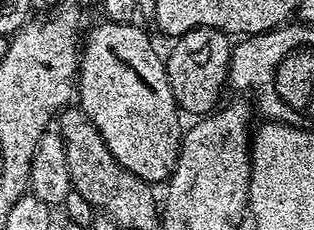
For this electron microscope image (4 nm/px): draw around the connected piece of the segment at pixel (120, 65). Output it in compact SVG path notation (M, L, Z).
M104 19L91 33L86 33L85 43L79 57L79 71L77 73L77 104L83 113L91 119L93 126L105 138L105 146L125 170L137 174L137 178L146 180L155 186L157 182L166 181L175 169L179 157L179 145L185 131L184 125L179 125L181 109L173 98L173 90L169 86L167 65L164 57L159 56L157 49L151 45L151 40L135 28L134 23L118 24Z

